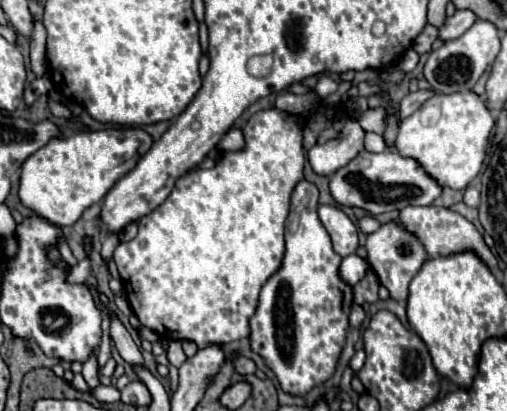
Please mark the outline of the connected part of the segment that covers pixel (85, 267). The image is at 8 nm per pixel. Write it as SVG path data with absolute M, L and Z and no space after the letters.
M86 255L84 261L80 261L78 265L74 265L68 281L70 281L70 283L84 283L86 277L88 277L88 271L90 271L90 257Z

